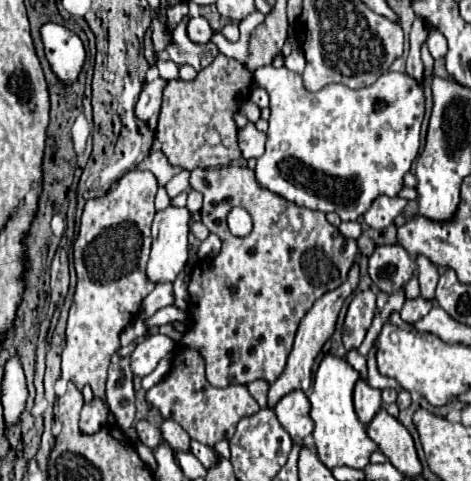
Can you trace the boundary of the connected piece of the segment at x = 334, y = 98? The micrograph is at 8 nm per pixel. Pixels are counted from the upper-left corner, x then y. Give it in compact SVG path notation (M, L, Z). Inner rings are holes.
M262 66L254 70L254 84L264 88L270 96L270 120L266 152L258 158L256 178L260 186L282 198L324 214L336 212L342 222L358 220L370 204L386 194L398 196L402 178L410 170L420 148L420 126L424 118L422 84L398 72L382 74L372 86L350 90L344 84L328 84L320 92L308 92L302 86L302 76L288 68Z

